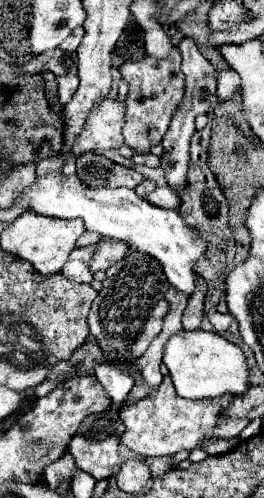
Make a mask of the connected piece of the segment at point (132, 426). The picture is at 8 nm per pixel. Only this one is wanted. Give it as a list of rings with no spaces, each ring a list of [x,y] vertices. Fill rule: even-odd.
[[[166,376],[162,384],[152,394],[148,394],[148,398],[136,400],[132,404],[122,402],[120,420],[126,428],[122,434],[122,442],[142,458],[148,458],[148,456],[170,456],[180,450],[200,448],[200,442],[204,438],[234,438],[244,430],[248,420],[244,418],[232,420],[222,416],[232,398],[234,396],[224,394],[218,398],[188,400],[174,392],[172,380]]]

